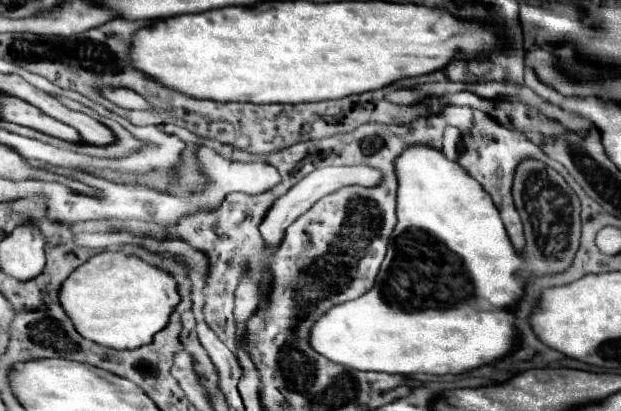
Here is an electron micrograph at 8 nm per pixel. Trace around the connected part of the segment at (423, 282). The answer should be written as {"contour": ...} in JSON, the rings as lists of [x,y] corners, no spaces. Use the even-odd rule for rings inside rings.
{"contour":[[[411,146],[411,150],[405,150],[401,158],[395,162],[397,168],[397,180],[399,180],[399,192],[397,192],[397,226],[393,234],[389,236],[389,246],[387,246],[387,256],[381,264],[381,270],[377,274],[377,280],[373,288],[349,302],[343,302],[341,306],[335,306],[329,310],[329,314],[323,314],[321,320],[317,320],[317,326],[313,326],[311,342],[313,348],[319,354],[325,354],[325,358],[333,362],[341,362],[343,366],[353,366],[355,370],[373,370],[373,372],[387,372],[387,374],[463,374],[487,364],[493,364],[505,356],[511,356],[519,346],[519,328],[515,324],[515,306],[519,300],[525,296],[525,286],[531,276],[549,276],[549,274],[561,274],[565,272],[575,258],[575,252],[579,250],[579,238],[581,238],[581,220],[579,220],[579,198],[577,194],[567,186],[567,182],[549,166],[545,166],[539,160],[525,160],[521,166],[517,166],[515,180],[513,180],[513,198],[517,212],[521,214],[521,220],[525,222],[525,198],[531,198],[531,240],[525,242],[525,248],[521,252],[515,252],[504,224],[497,216],[497,208],[489,194],[481,190],[481,184],[477,184],[469,174],[461,170],[457,162],[447,160],[441,152],[431,150],[427,146]]]}

